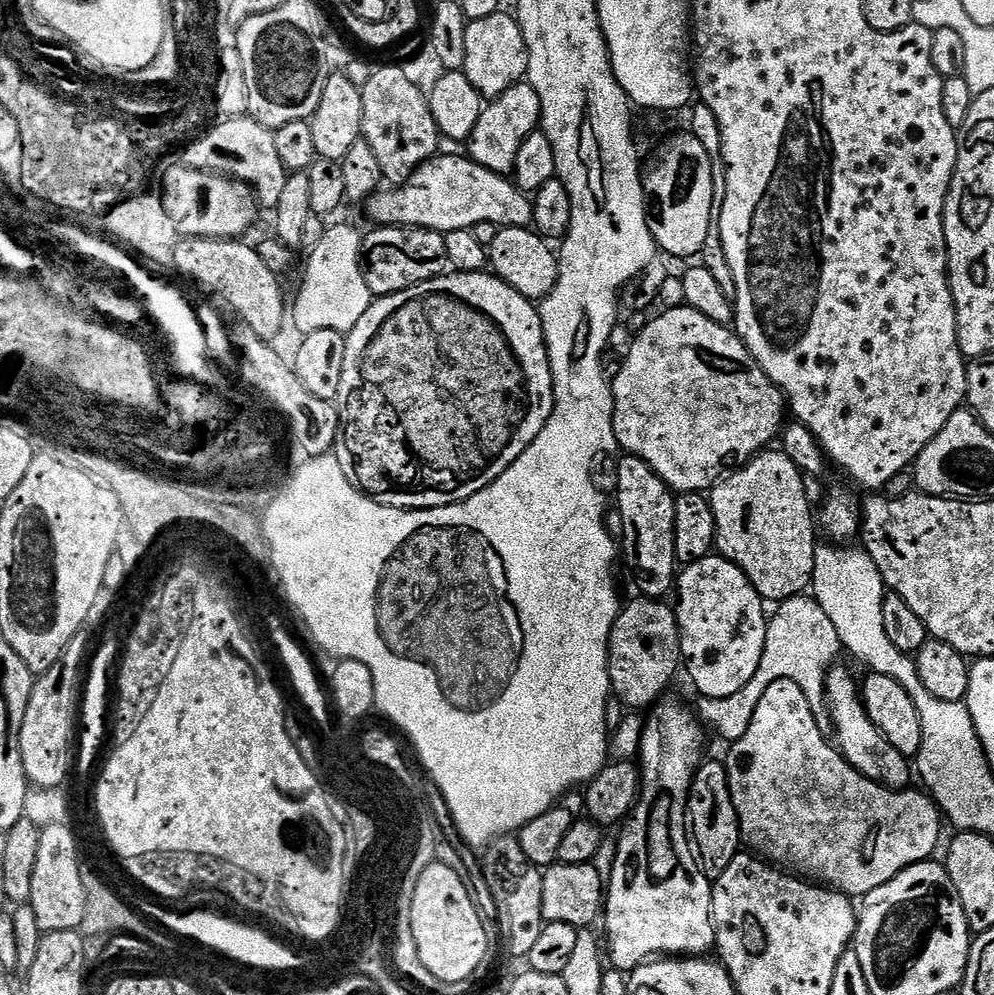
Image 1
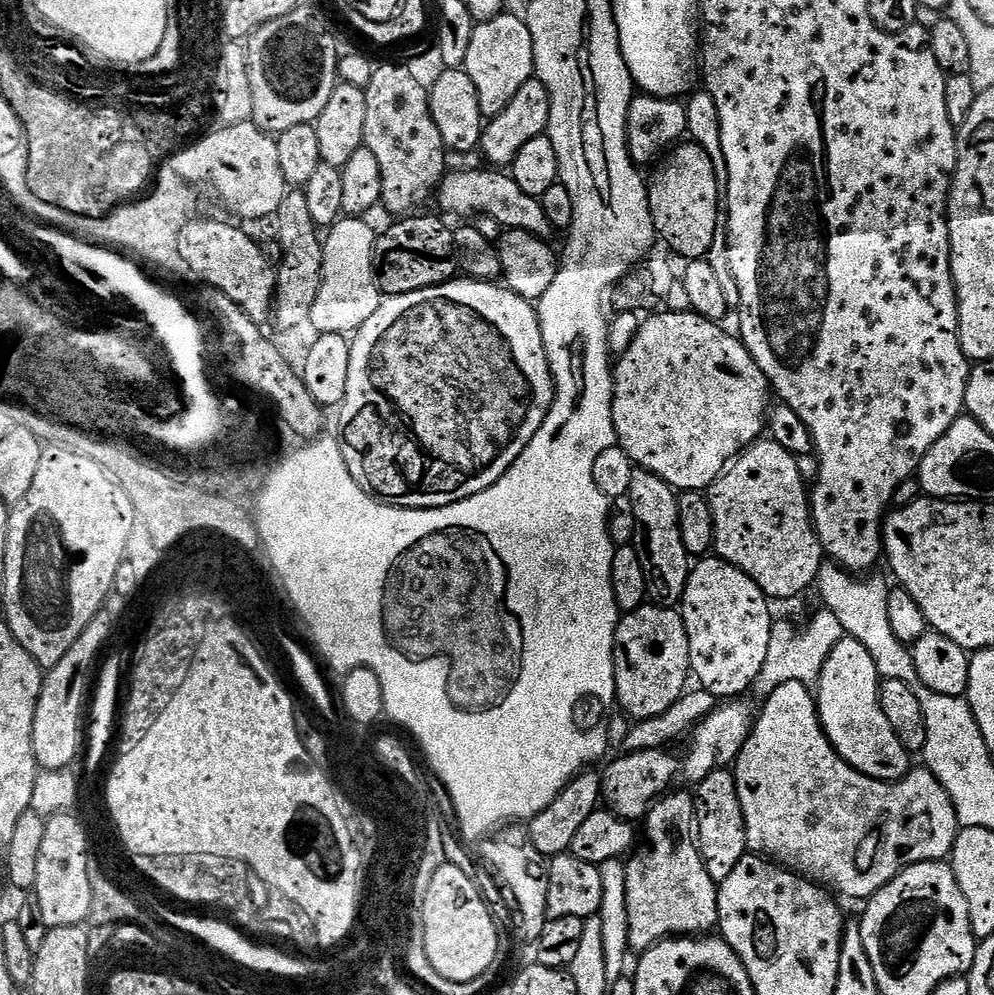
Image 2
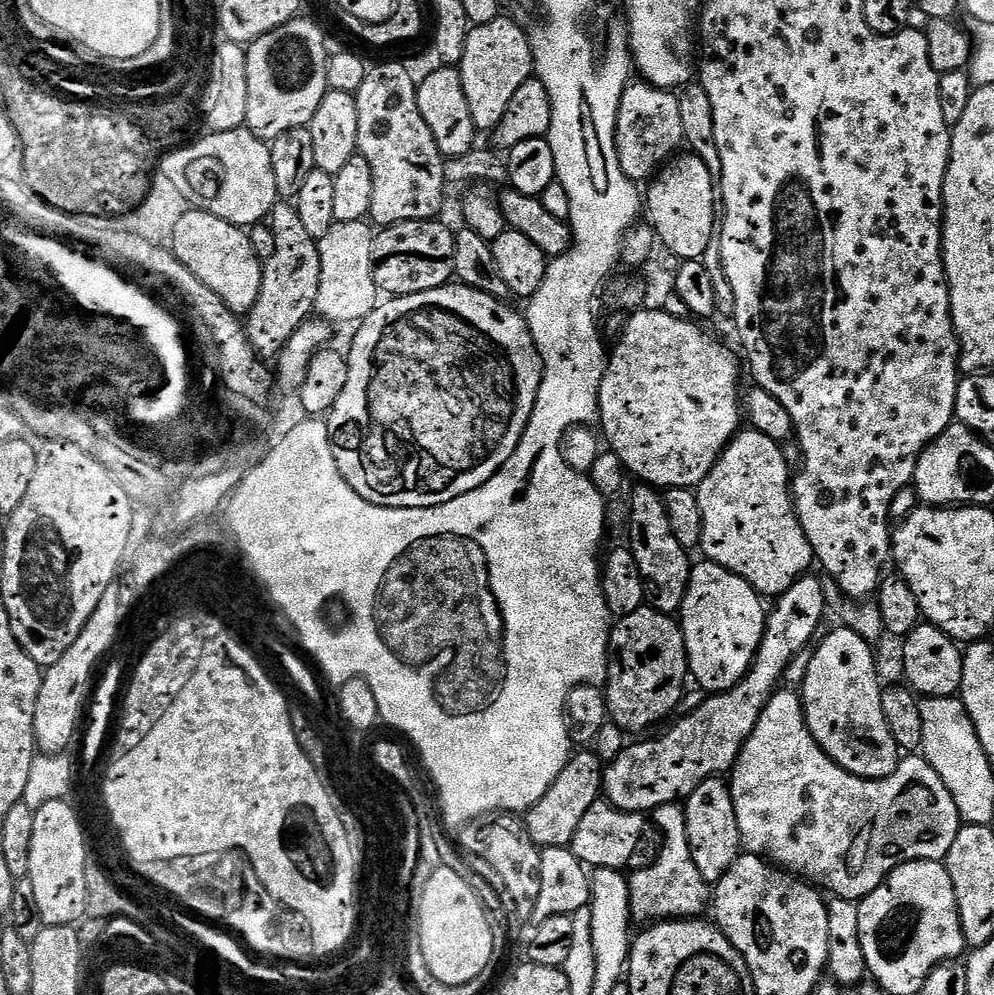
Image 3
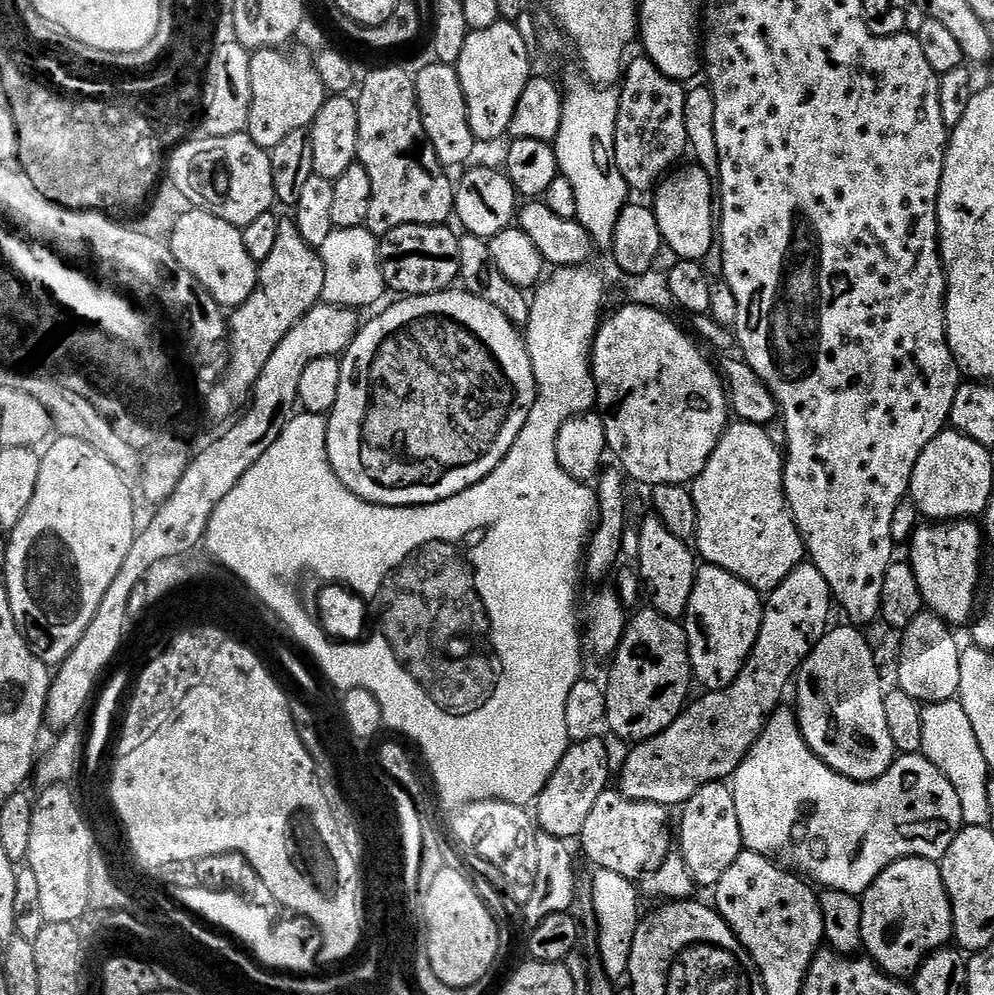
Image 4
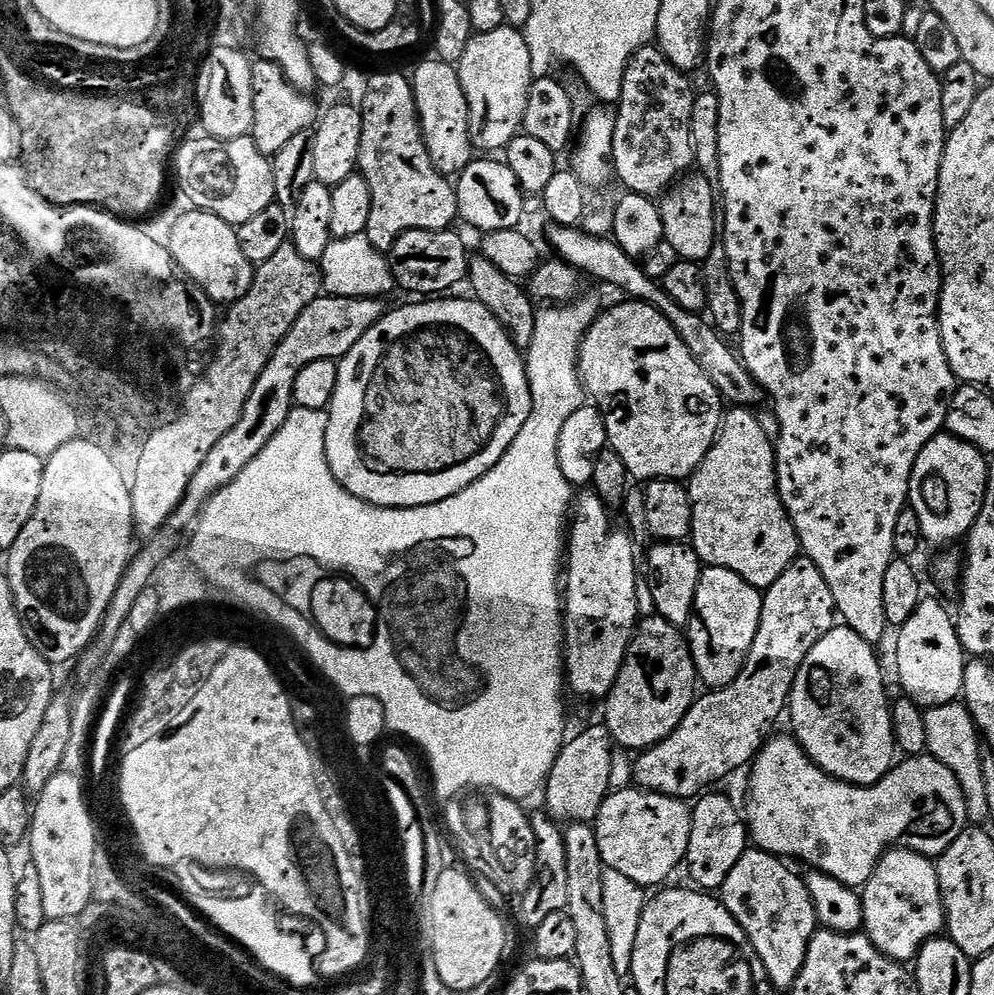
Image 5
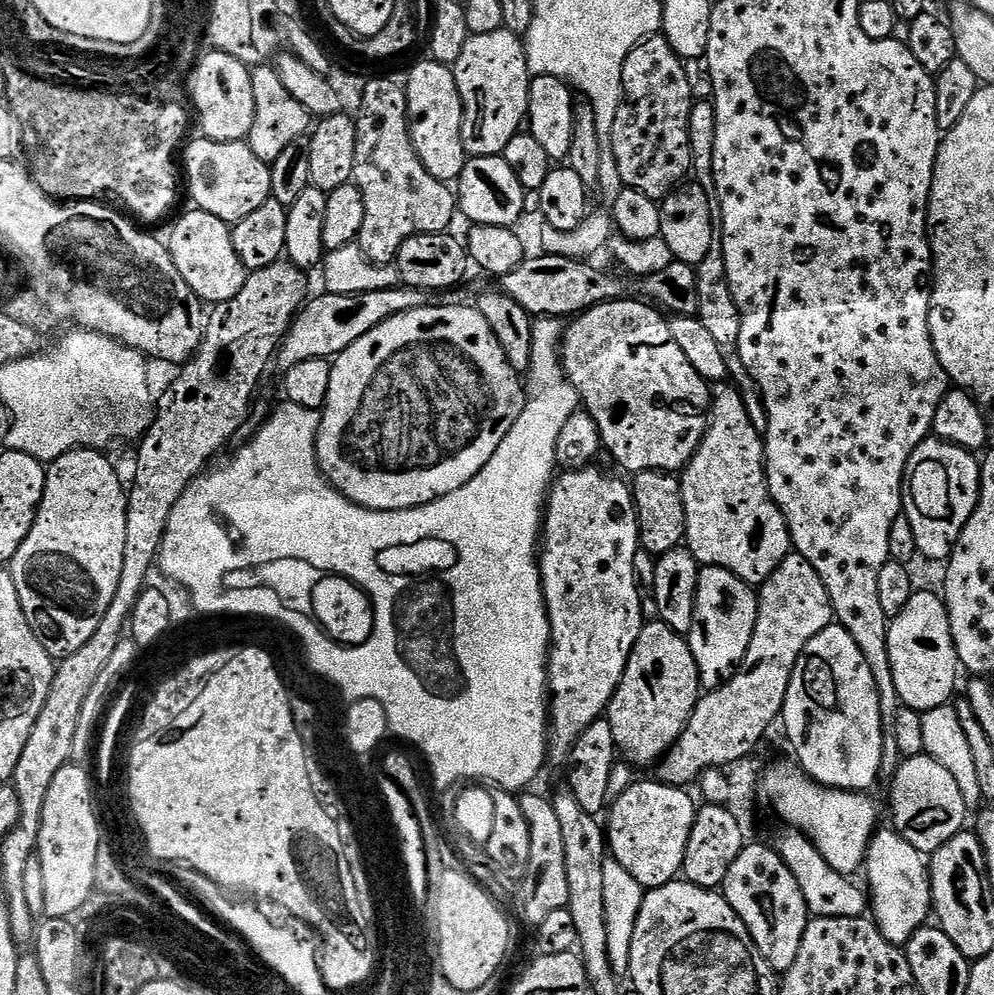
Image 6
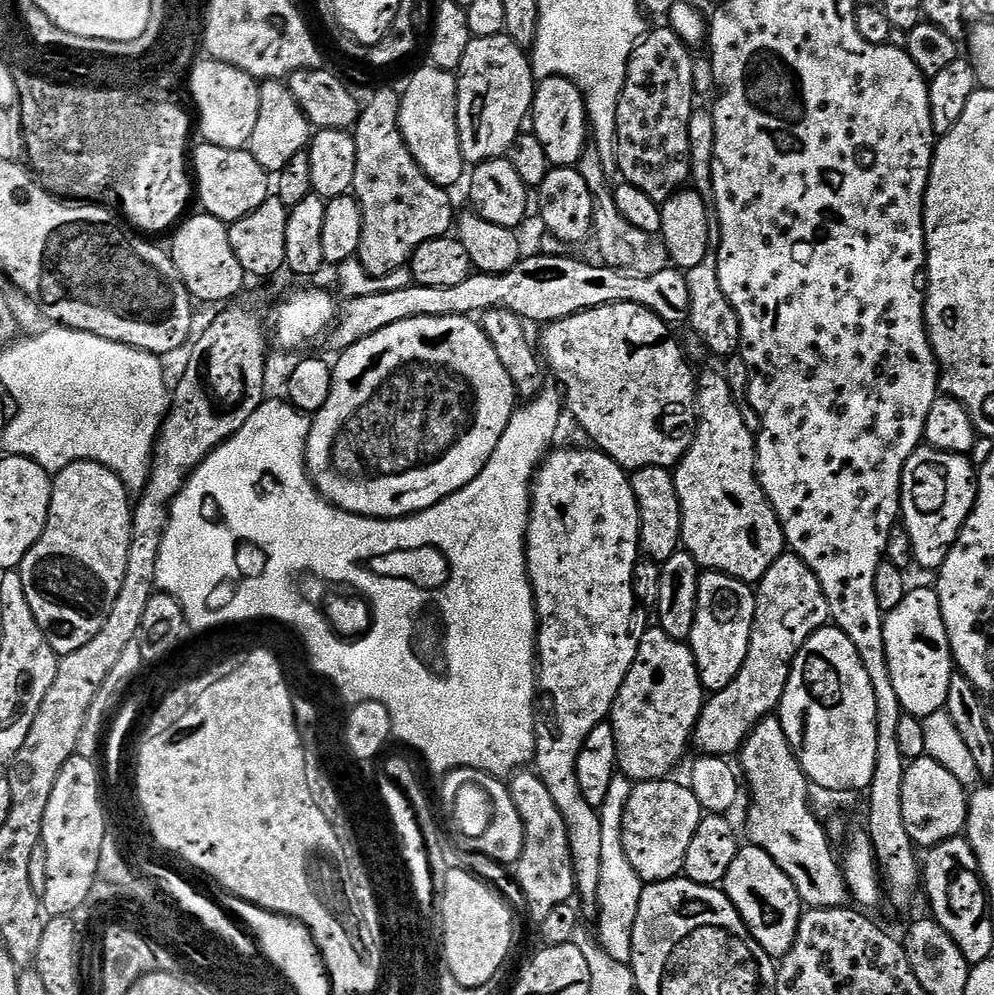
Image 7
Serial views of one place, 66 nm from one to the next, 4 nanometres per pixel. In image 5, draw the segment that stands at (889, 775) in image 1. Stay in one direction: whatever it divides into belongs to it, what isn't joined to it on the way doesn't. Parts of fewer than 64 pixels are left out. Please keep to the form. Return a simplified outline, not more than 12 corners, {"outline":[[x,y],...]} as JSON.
{"outline":[[847,626],[796,675],[796,740],[876,784],[898,756],[877,649]]}

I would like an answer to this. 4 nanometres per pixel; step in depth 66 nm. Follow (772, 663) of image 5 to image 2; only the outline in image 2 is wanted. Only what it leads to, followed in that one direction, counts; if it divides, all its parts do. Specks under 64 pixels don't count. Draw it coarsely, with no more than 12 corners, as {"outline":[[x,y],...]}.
{"outline":[[721,703],[691,729],[681,764],[663,747],[600,772],[607,811],[647,817],[680,768],[698,782],[747,742],[753,713]]}

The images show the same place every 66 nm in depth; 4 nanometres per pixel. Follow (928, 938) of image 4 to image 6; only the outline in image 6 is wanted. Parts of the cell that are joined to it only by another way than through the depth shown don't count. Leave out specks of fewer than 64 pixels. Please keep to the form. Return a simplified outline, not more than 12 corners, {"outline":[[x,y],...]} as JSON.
{"outline":[[895,827],[866,857],[870,912],[907,945],[929,923],[927,859]]}

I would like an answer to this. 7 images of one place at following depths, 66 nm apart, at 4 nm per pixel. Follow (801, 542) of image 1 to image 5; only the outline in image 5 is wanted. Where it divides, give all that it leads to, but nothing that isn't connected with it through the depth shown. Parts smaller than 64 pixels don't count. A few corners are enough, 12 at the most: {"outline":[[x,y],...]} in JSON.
{"outline":[[752,408],[687,481],[701,565],[766,590],[802,549]]}

